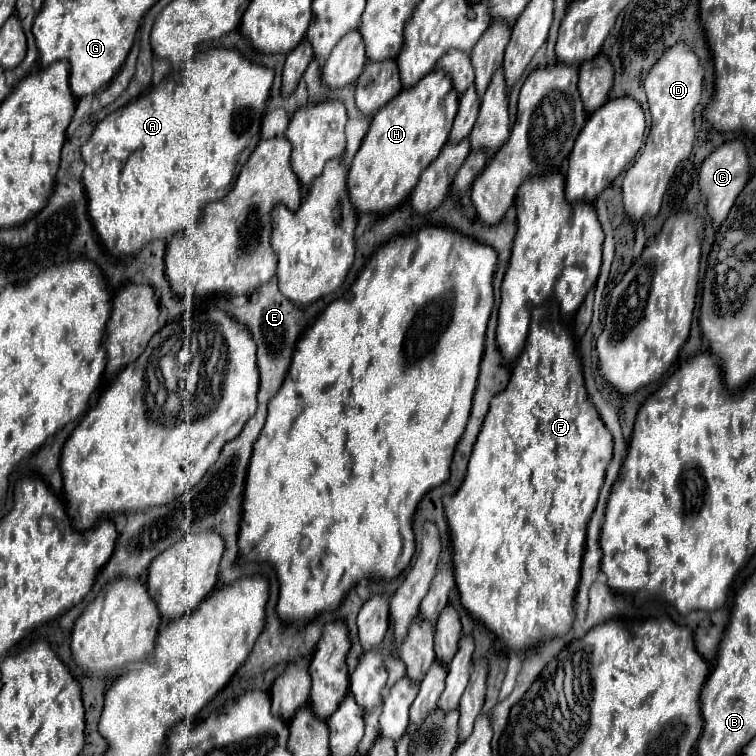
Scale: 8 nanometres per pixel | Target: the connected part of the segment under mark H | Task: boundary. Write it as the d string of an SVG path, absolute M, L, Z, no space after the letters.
M432 71L412 89L400 91L380 109L350 165L348 193L358 213L390 211L406 201L416 187L422 171L436 159L446 145L452 121L458 113L458 93L444 71Z

